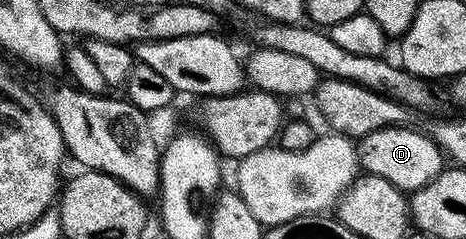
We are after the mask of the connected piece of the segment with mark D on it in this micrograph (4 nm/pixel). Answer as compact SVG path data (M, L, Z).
M388 126L361 138L358 145L361 168L373 177L394 183L403 193L413 193L434 178L446 167L443 150L433 143L423 130L411 126Z

